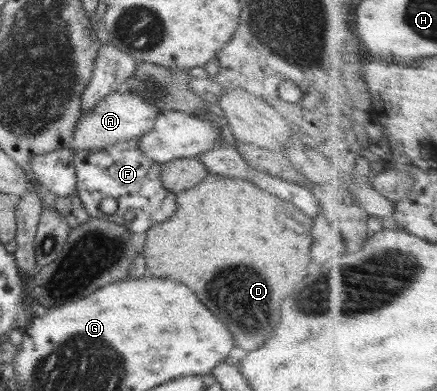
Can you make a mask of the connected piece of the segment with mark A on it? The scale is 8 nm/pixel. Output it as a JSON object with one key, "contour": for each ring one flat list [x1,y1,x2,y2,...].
{"contour":[[115,91,104,96,86,113,81,113,72,133,72,146,68,149,72,152,100,151,116,142,138,139,152,129,158,114,156,106,148,100,127,91]]}

